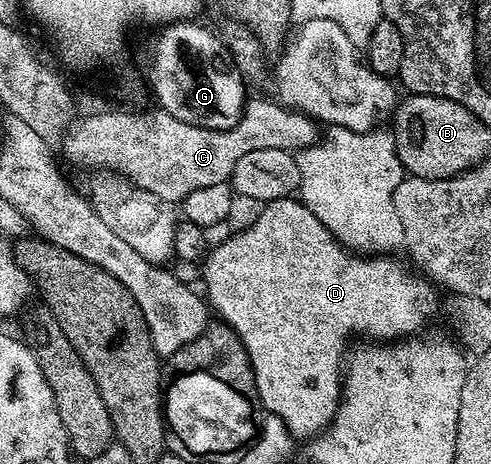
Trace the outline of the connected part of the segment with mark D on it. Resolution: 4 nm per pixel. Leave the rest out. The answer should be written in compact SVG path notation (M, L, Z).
M300 199L274 200L266 203L262 208L265 209L258 214L257 221L250 228L235 233L230 240L223 241L209 257L207 257L208 255L204 257L204 260L206 259L205 269L201 272L202 278L205 279L203 296L208 307L212 311L214 308L221 315L218 317L232 328L233 333L241 339L241 345L247 350L249 361L253 367L260 407L266 413L279 417L294 438L301 438L301 436L312 438L321 435L332 424L333 416L337 413L337 405L340 404L343 395L343 361L346 359L347 349L350 347L349 339L352 336L374 336L377 339L374 341L377 342L397 342L402 338L409 338L420 333L424 329L421 327L437 312L438 289L435 287L434 281L426 278L420 271L414 270L404 259L402 259L403 261L393 260L397 258L389 254L358 254L356 251L346 248L340 240L336 240L331 235L327 226L323 226L323 222L319 222L319 218L315 218L315 214L311 214L311 210L306 208Z

